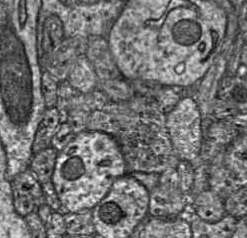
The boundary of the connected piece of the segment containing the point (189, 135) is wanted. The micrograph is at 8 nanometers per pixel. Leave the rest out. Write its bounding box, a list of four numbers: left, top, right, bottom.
[165,97,202,169]

